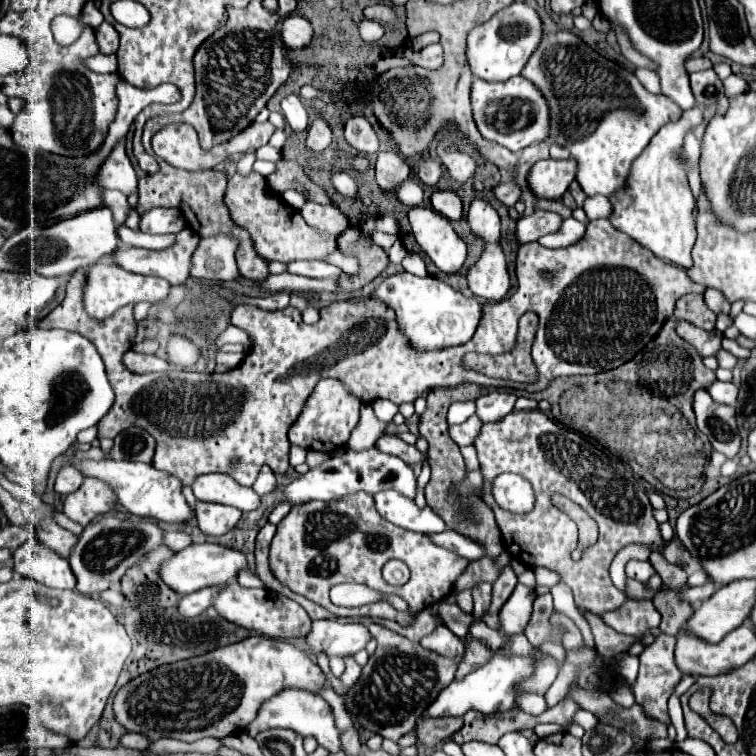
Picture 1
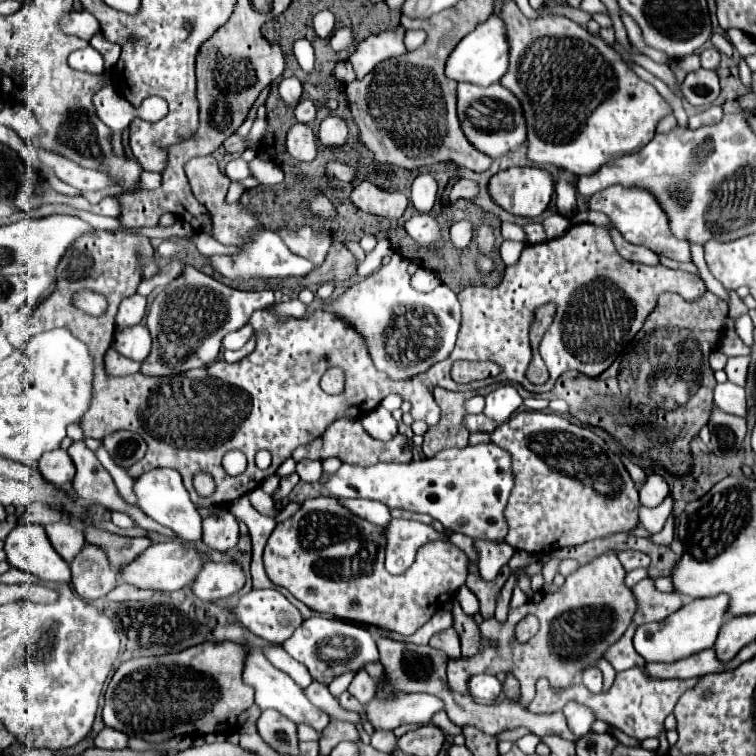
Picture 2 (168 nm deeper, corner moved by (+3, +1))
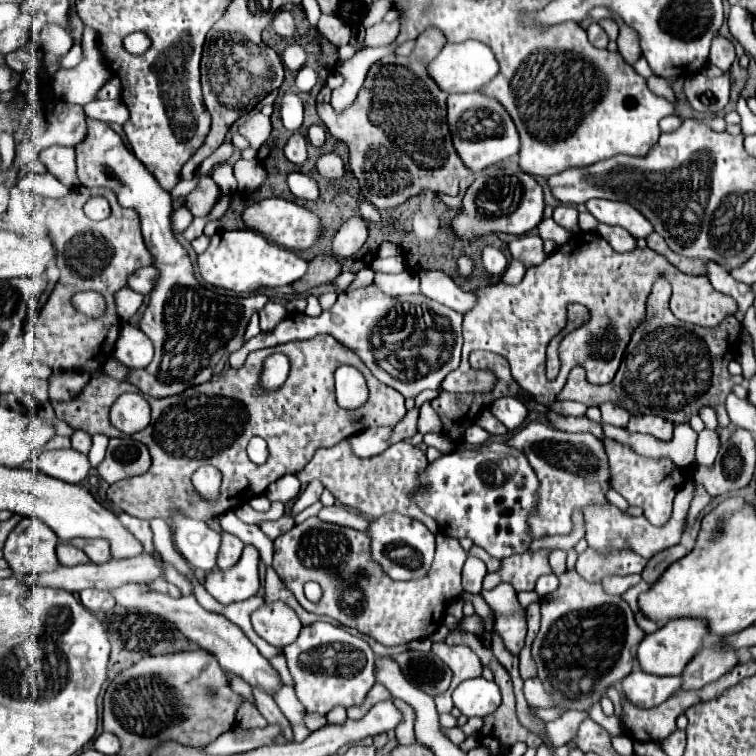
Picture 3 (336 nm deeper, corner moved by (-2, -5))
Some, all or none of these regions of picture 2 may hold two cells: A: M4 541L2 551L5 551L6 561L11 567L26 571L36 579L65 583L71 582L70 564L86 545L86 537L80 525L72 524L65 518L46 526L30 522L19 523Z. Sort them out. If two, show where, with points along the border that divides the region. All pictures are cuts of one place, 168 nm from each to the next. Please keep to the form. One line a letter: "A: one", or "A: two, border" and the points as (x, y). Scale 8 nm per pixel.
A: two, border (46, 526), (46, 537), (50, 544), (69, 564)

